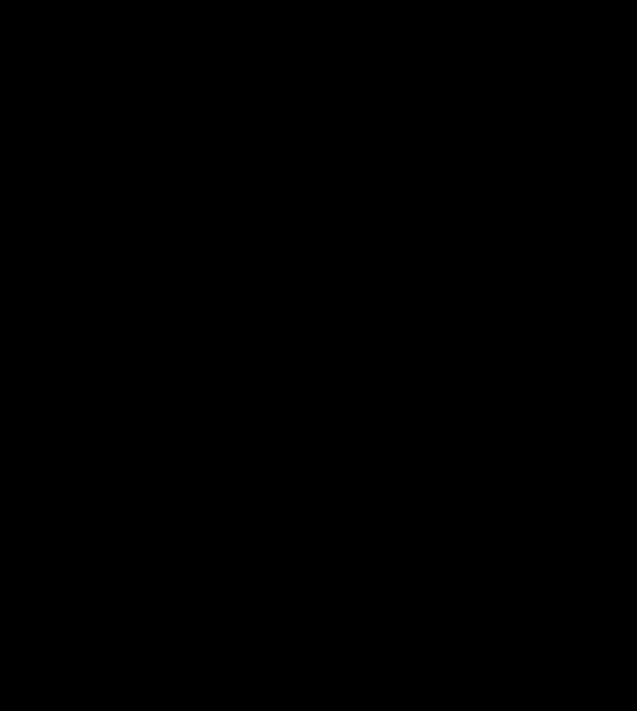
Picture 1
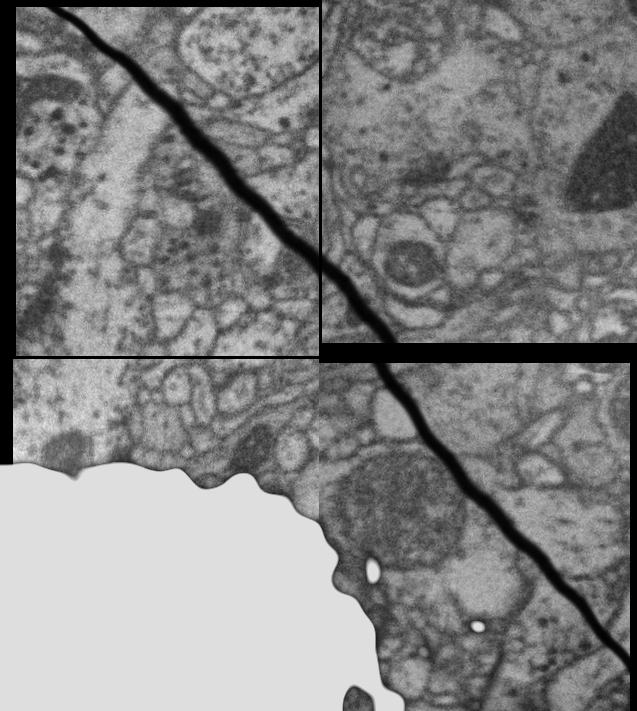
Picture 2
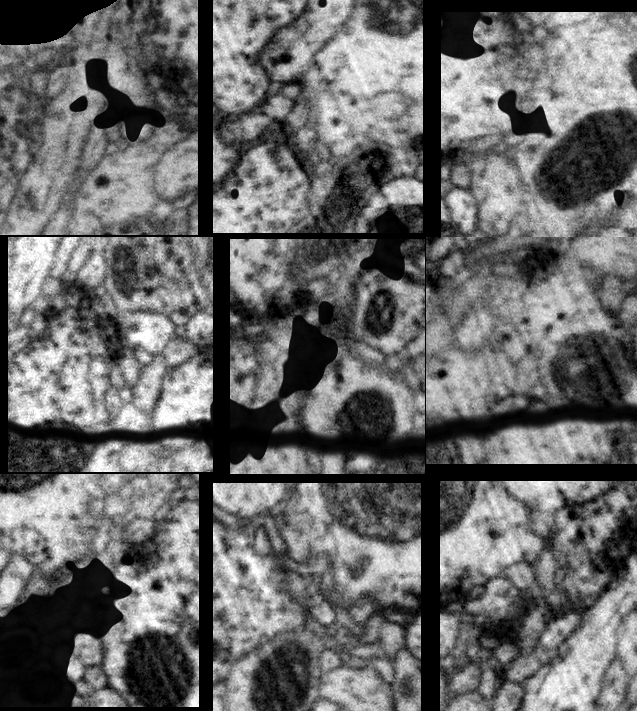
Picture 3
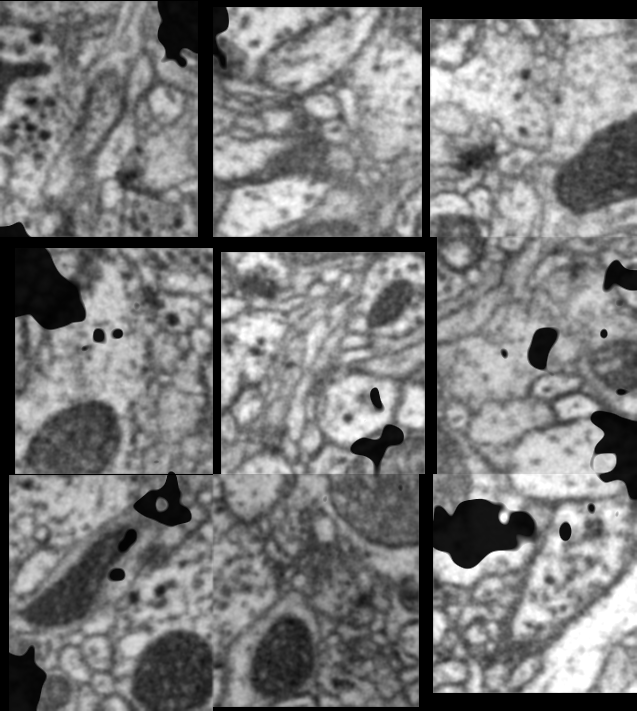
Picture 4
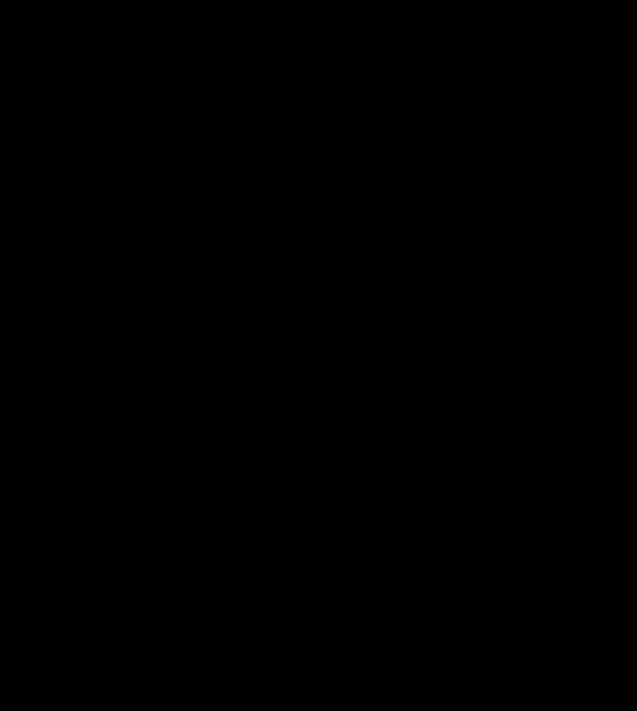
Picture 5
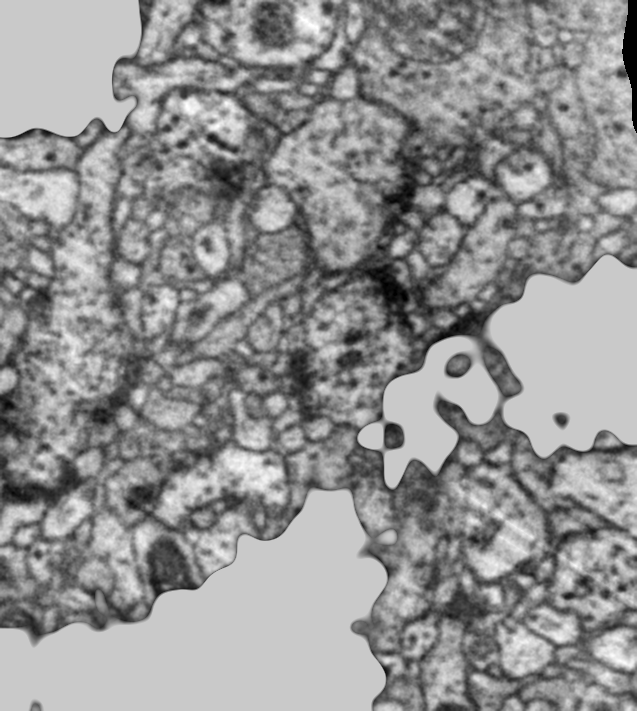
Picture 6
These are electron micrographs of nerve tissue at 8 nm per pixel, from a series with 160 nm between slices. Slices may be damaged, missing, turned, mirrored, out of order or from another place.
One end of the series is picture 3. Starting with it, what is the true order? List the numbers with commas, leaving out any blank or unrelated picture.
3, 4, 2, 6

